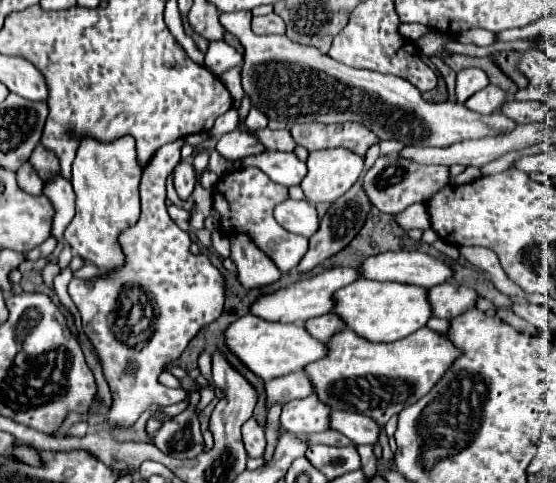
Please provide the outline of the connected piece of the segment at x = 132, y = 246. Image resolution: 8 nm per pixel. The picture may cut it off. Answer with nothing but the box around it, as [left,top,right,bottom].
[69,139,225,427]

